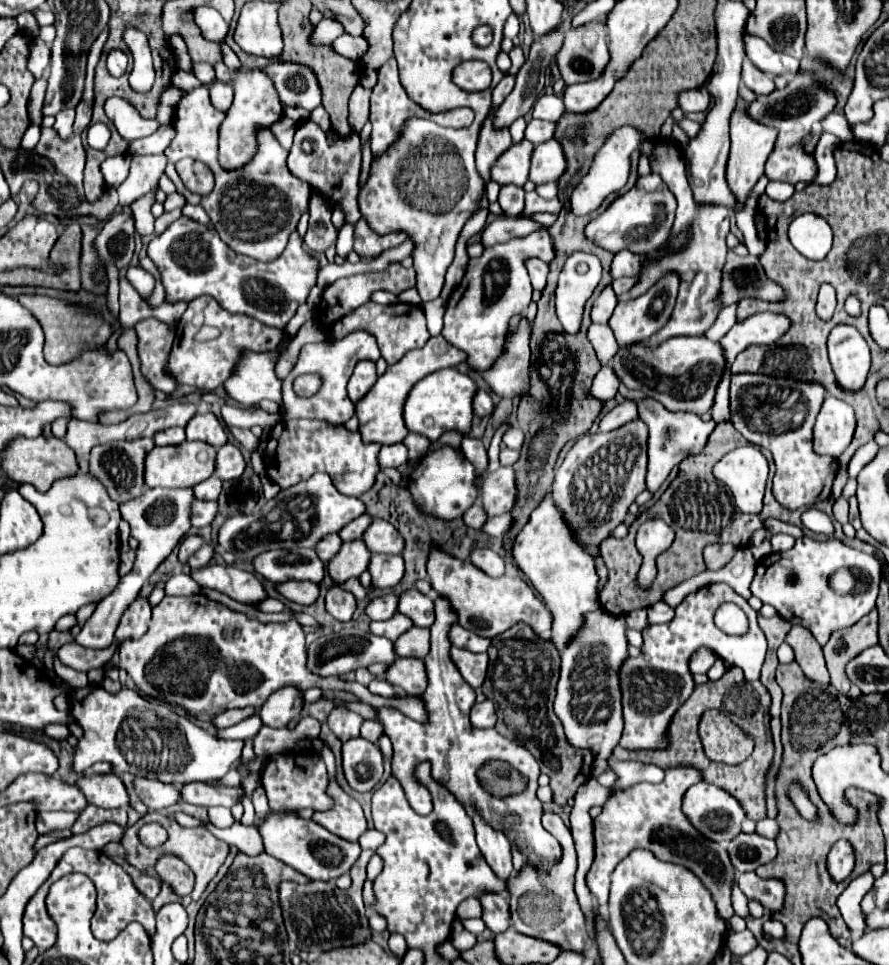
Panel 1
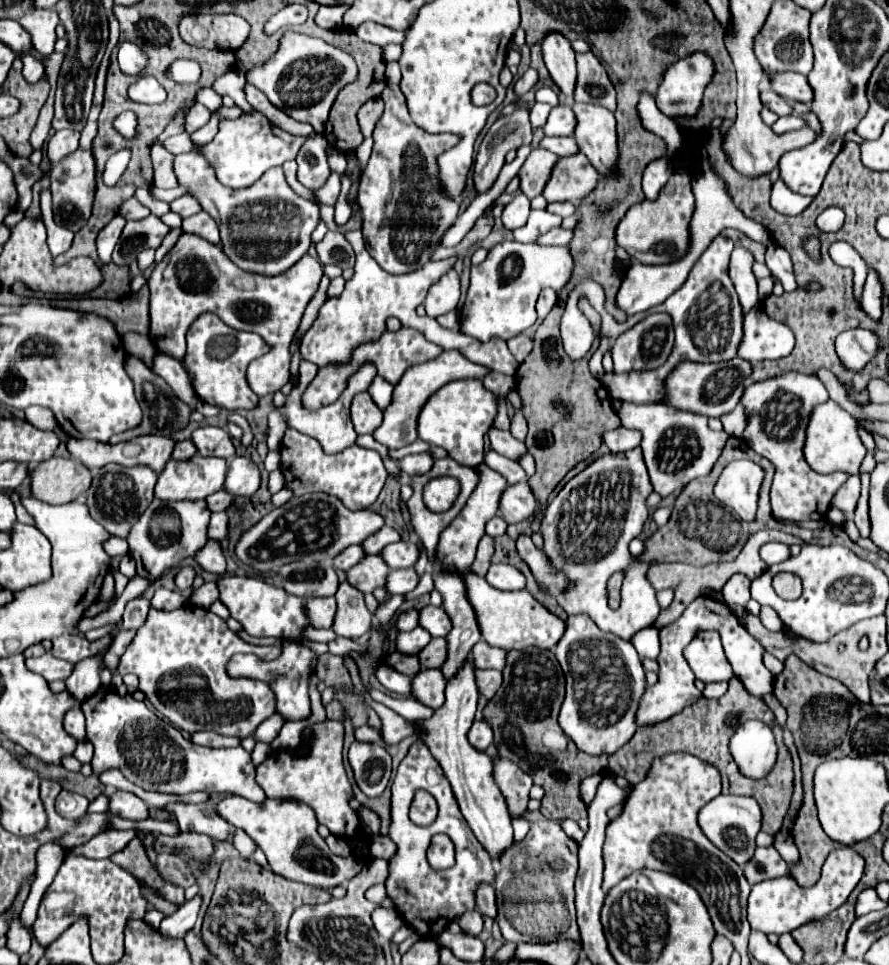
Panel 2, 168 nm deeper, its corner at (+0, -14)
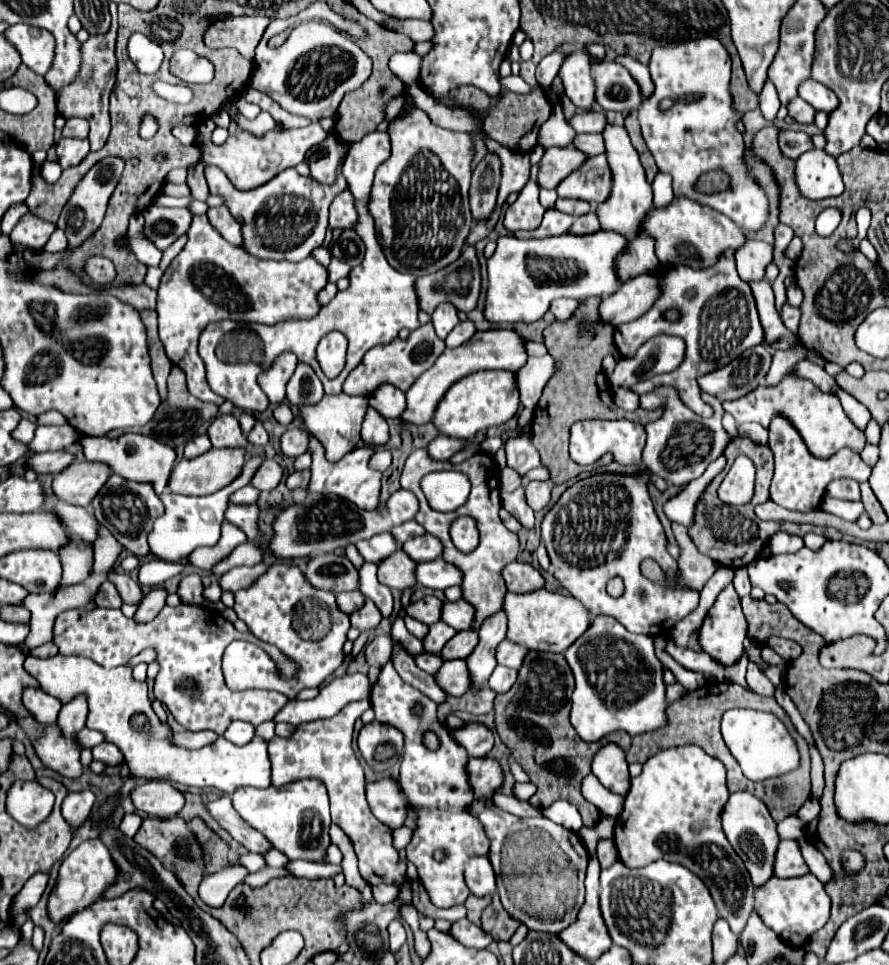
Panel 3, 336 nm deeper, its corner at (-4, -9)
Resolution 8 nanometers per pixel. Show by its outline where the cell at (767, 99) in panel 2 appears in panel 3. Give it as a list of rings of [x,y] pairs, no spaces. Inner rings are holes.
[[[794,98],[788,104],[788,114],[790,114],[790,118],[794,118],[800,124],[814,124],[816,110],[808,102],[804,102],[802,98]]]

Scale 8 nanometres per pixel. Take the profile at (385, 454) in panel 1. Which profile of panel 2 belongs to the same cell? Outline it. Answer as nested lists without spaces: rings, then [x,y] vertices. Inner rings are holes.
[[[418,453],[418,455],[408,455],[408,457],[402,457],[398,461],[398,467],[402,473],[406,473],[408,477],[414,477],[414,475],[424,475],[432,469],[432,463],[434,459],[430,457],[430,453]]]

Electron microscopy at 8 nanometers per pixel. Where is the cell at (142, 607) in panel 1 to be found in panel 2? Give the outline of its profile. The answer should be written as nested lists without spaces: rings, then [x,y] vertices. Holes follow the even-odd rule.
[[[136,597],[126,605],[124,617],[122,617],[122,629],[140,629],[142,623],[146,623],[146,615],[150,611],[150,601],[144,597]]]

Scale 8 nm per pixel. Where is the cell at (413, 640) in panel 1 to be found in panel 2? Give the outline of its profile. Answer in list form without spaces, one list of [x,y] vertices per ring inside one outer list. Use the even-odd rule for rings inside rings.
[[[432,639],[420,653],[418,659],[422,667],[440,667],[446,659],[446,641],[444,639]]]

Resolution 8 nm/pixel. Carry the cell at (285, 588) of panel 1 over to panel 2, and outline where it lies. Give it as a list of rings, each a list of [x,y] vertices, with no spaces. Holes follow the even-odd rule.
[[[312,597],[304,603],[306,617],[310,627],[314,629],[330,629],[336,613],[336,599],[334,597]]]

